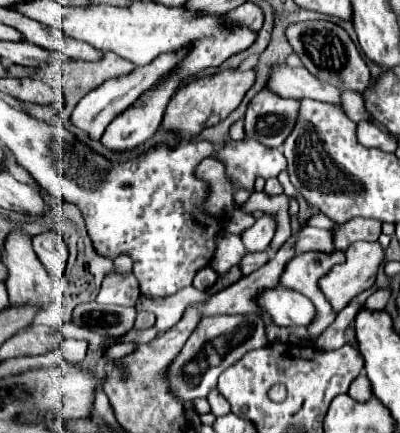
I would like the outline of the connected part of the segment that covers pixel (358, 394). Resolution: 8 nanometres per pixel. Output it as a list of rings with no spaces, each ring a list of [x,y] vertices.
[[[362,372],[350,385],[348,394],[356,401],[368,401],[372,394],[371,384],[366,374]]]

